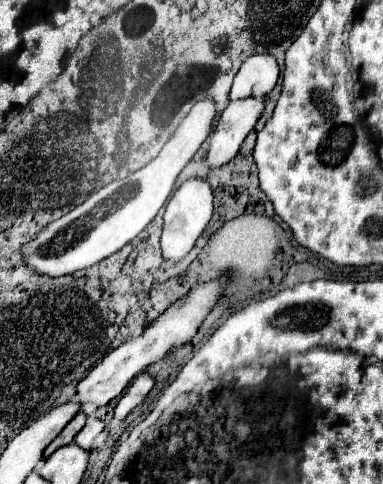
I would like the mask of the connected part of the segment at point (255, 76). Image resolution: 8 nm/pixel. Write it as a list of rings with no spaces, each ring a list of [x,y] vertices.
[[[250,56],[240,72],[234,78],[232,90],[230,90],[230,102],[242,100],[242,98],[262,98],[266,96],[278,80],[278,64],[272,60],[272,56]]]

